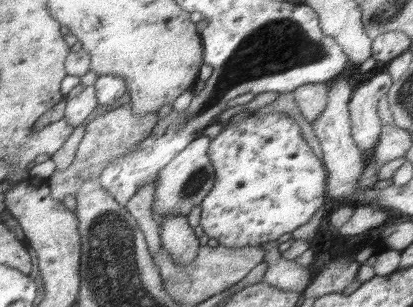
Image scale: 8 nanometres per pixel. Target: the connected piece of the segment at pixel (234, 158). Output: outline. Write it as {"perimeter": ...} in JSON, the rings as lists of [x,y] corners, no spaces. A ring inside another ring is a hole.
{"perimeter":[[[256,115],[244,123],[226,125],[226,131],[212,141],[212,163],[216,167],[216,187],[202,203],[202,229],[224,247],[244,249],[278,241],[286,233],[304,227],[324,205],[328,195],[328,167],[304,139],[300,123],[290,115]]]}

